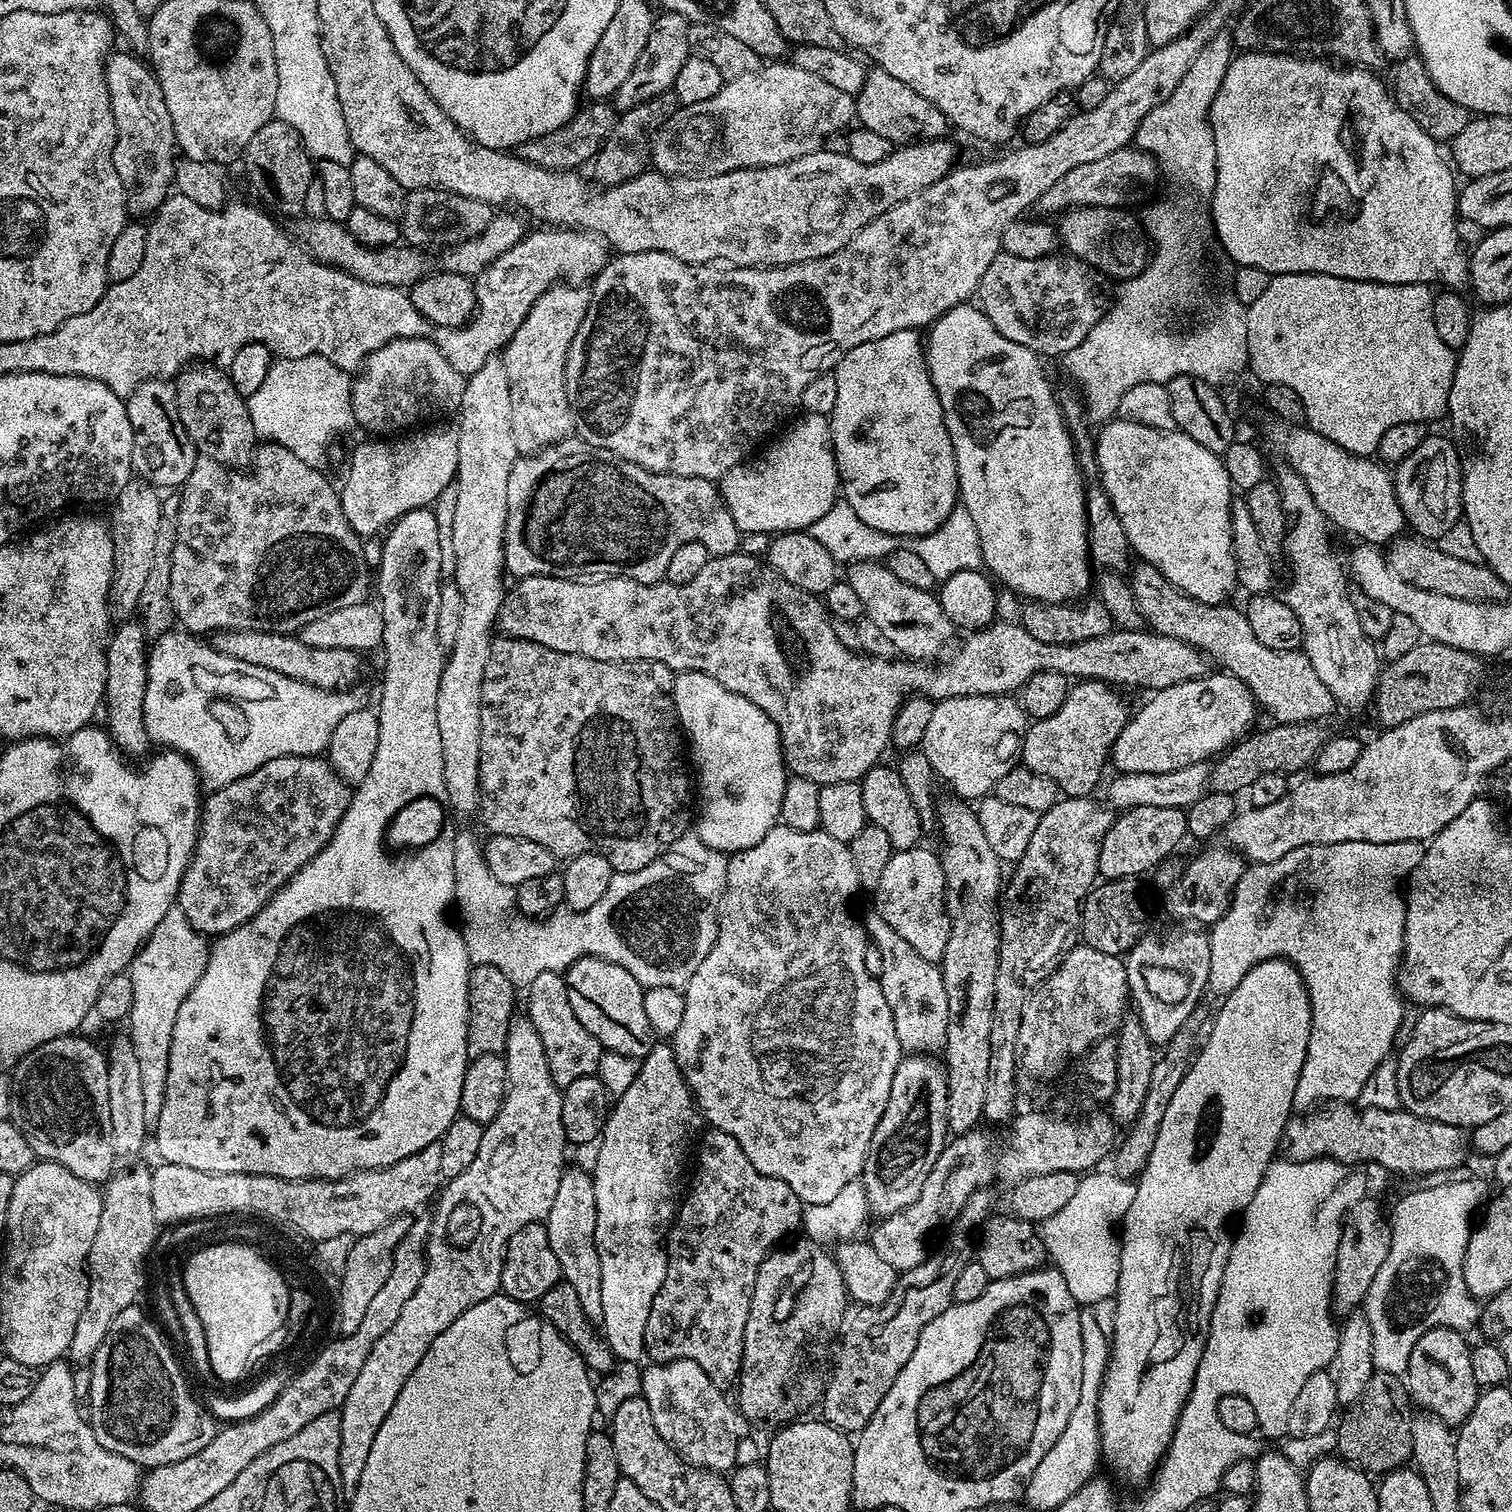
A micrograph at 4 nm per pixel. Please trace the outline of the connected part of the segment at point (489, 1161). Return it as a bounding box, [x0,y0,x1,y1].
[338,1018,566,1494]

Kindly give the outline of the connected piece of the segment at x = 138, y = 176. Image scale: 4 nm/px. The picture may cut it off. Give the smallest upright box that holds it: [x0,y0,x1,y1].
[104,51,178,218]

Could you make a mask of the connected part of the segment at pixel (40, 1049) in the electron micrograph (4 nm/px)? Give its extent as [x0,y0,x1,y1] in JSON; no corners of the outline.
[10,1035,118,1186]

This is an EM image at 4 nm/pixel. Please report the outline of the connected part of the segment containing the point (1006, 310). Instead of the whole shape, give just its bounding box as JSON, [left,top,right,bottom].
[978,252,1109,358]

